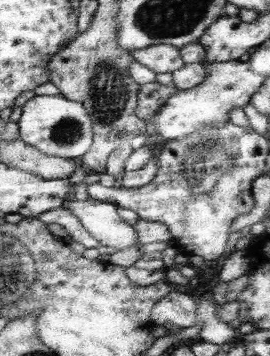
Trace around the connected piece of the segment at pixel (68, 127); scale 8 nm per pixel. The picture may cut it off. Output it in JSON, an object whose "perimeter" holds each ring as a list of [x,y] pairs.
{"perimeter":[[[34,95],[22,106],[21,119],[17,123],[19,138],[27,145],[35,147],[41,154],[78,162],[92,148],[95,135],[92,119],[81,102],[61,95]]]}

